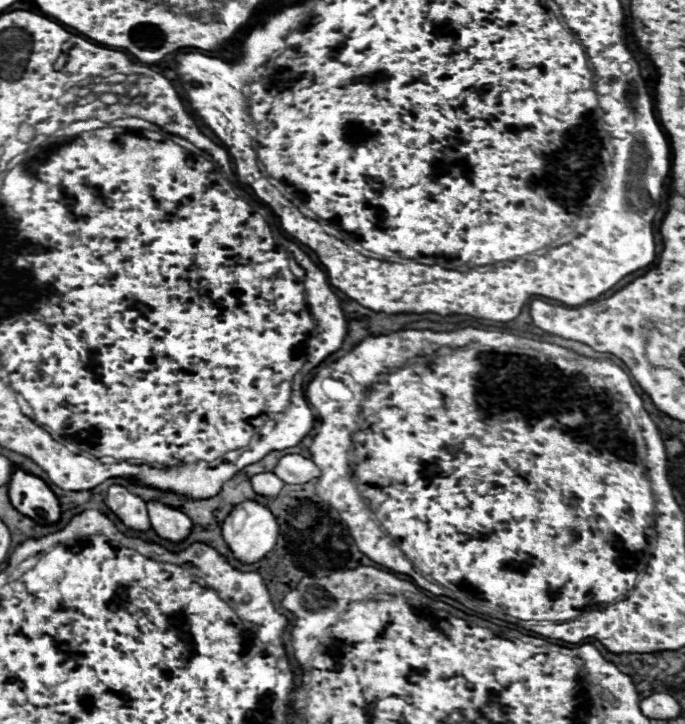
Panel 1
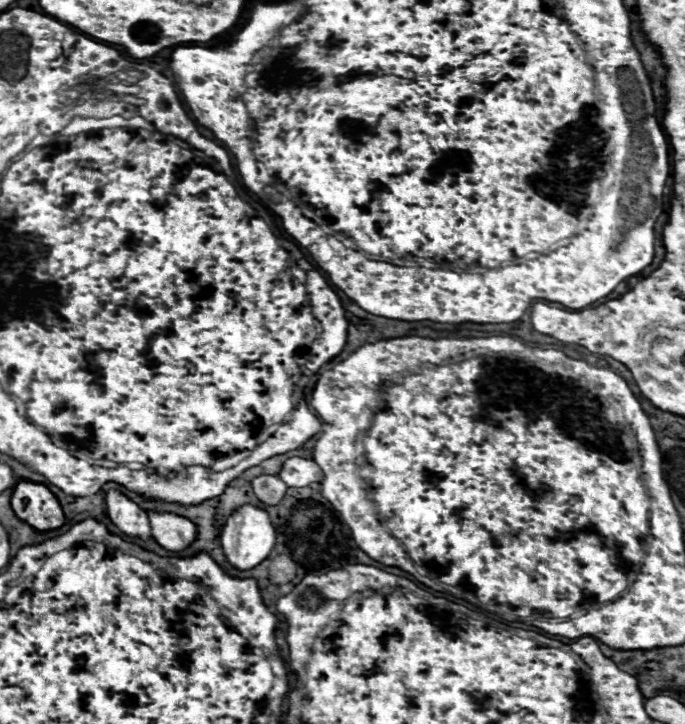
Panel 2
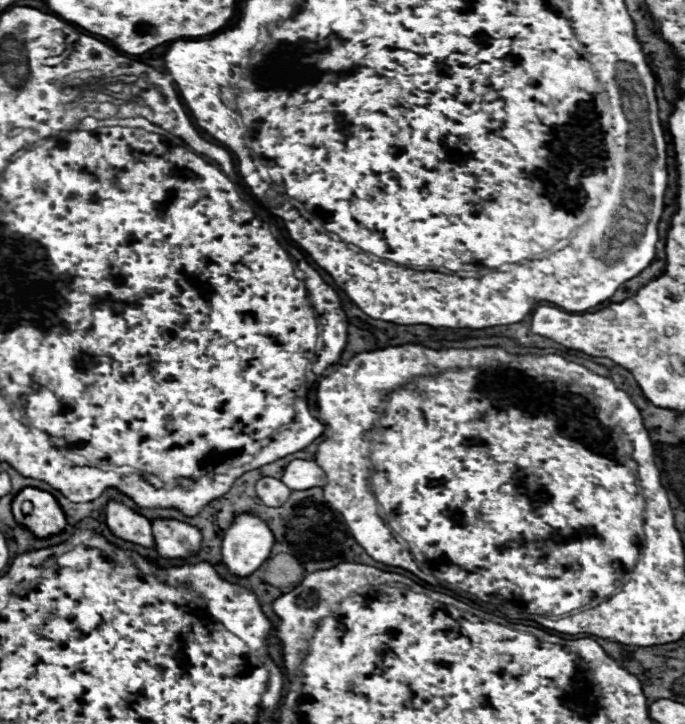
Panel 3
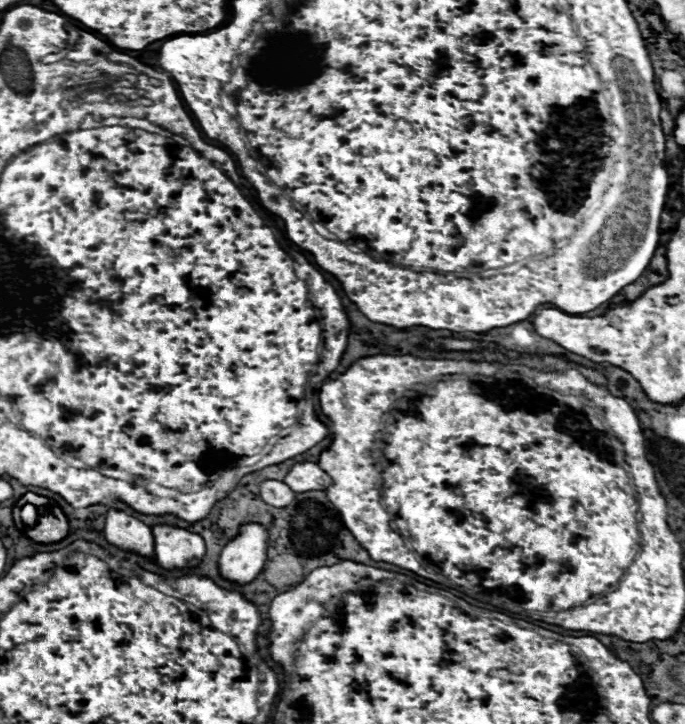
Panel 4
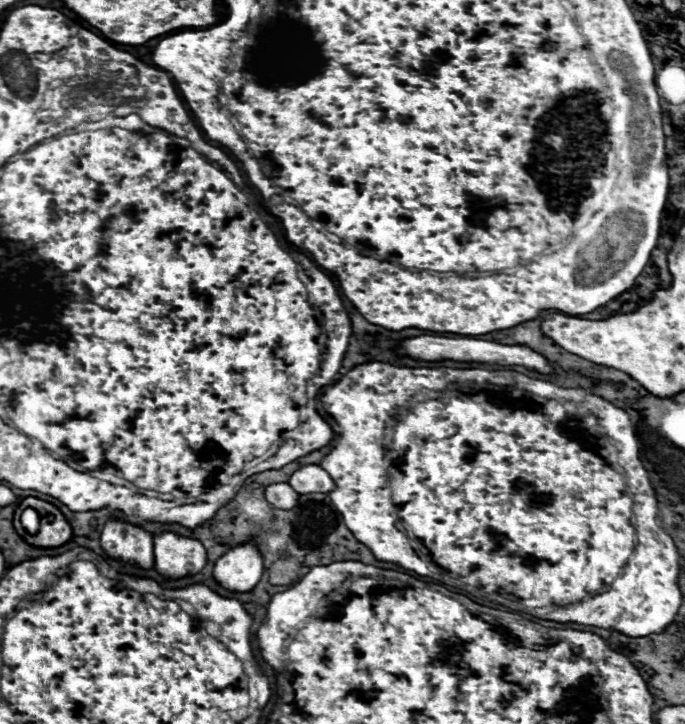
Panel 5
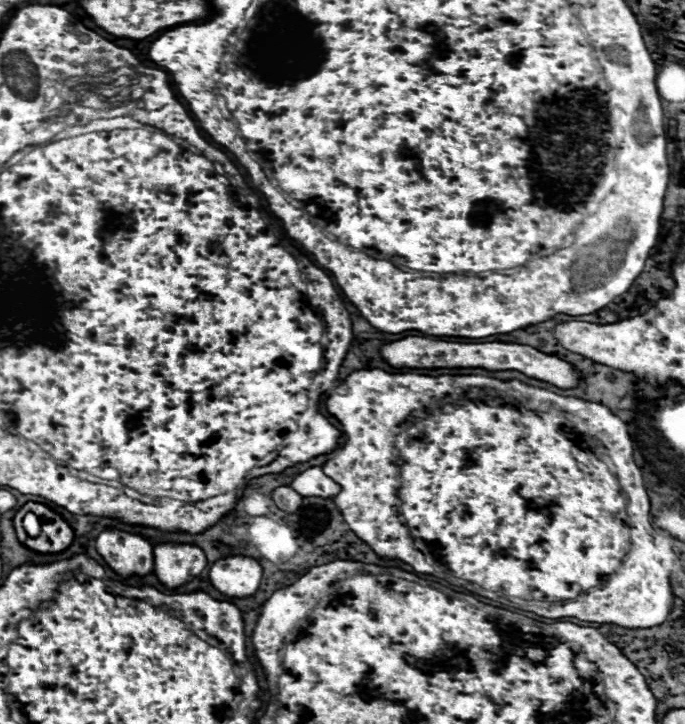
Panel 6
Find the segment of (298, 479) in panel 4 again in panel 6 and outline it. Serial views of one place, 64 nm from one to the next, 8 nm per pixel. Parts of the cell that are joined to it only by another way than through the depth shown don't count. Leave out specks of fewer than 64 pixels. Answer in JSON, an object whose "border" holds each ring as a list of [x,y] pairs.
{"border":[[[312,466],[308,470],[304,470],[302,474],[298,474],[292,484],[290,484],[300,496],[324,496],[324,498],[332,498],[340,492],[340,486],[330,480],[322,468]]]}

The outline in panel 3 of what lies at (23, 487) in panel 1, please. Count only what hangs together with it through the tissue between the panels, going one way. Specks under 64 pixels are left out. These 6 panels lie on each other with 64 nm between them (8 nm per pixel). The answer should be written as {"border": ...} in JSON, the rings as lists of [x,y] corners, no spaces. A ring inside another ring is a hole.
{"border":[[[32,486],[22,488],[12,498],[12,512],[14,512],[14,518],[18,520],[18,524],[22,524],[24,528],[30,528],[30,532],[34,532],[38,538],[60,534],[66,528],[66,516],[62,512],[60,504],[46,490],[38,490]],[[26,500],[30,500],[34,506],[28,516],[24,516],[20,510],[22,502],[26,502]]]}

